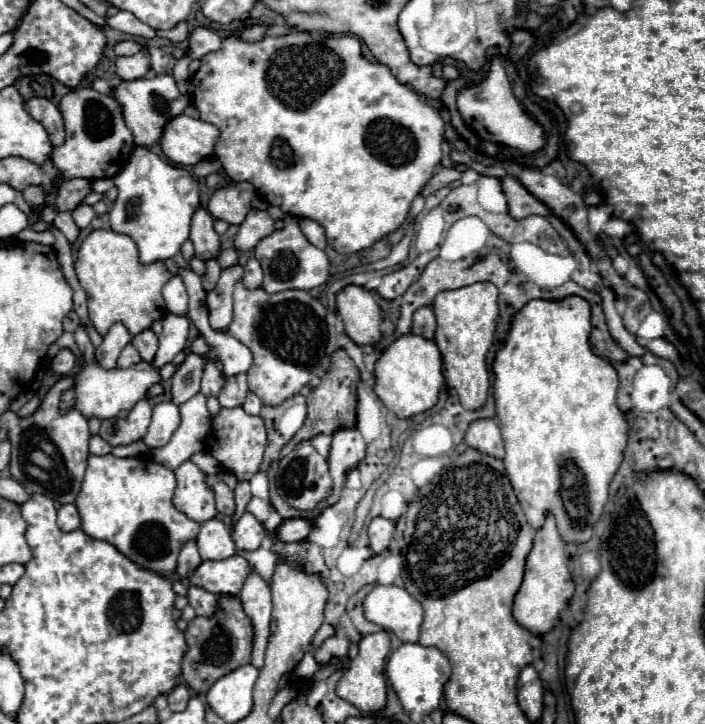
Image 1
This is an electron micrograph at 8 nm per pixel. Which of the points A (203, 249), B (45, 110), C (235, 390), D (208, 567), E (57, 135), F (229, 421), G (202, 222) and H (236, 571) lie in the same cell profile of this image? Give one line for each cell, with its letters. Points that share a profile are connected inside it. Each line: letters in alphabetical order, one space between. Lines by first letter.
A G
B E
C
D H
F

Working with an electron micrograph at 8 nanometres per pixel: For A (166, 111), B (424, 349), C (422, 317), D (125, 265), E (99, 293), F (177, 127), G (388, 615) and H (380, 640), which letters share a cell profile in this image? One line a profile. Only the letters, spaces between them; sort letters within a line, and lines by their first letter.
A
B
C
D E
F
G
H

